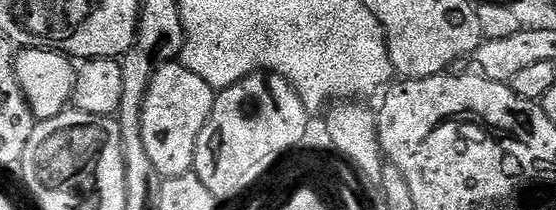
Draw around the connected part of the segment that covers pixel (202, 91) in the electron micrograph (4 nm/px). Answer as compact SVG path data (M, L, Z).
M181 61L166 62L152 76L142 109L144 150L163 179L191 173L196 156L196 140L212 112L214 89L196 72L188 72Z

